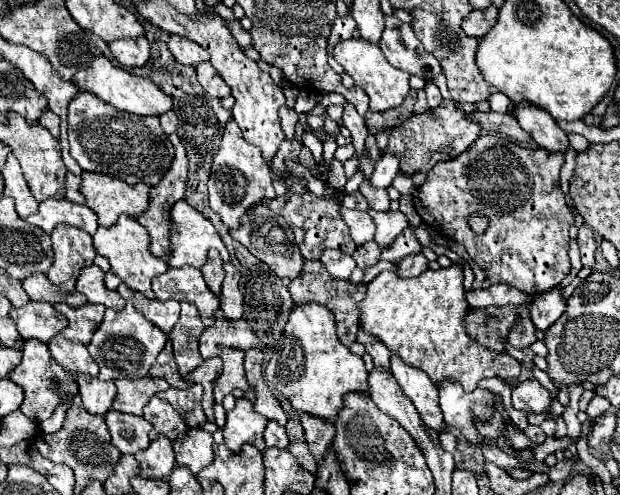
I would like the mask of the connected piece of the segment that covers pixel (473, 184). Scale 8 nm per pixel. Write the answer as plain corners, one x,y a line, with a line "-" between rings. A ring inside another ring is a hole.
485,134
485,136
479,136
475,140
473,146
469,146
469,150
465,150
463,154
459,154
457,158
451,158
447,162
439,162
437,166
433,166
433,170
427,172
427,180
423,186
415,188
415,192
411,194
411,200
413,200
413,208
417,210
417,214
421,216
421,220
425,224
431,224
439,234
447,234
451,236
453,242
461,244
469,256
481,266
481,270
485,272
485,282
483,282
483,288
489,288
491,284
507,284
507,286
513,286
521,292
527,292
527,294
543,294
551,288
555,288
569,272
569,228
573,226
573,214
565,202
565,196
559,188
559,170
563,166
563,156
549,156
549,152
543,152
543,148
537,148
537,146
521,146
521,144
515,144
511,140
505,140
505,138
499,138
499,136
491,136
491,134
-
471,214
483,214
489,218
489,226
487,230
477,236
475,232
471,232
471,226
469,226
469,216

